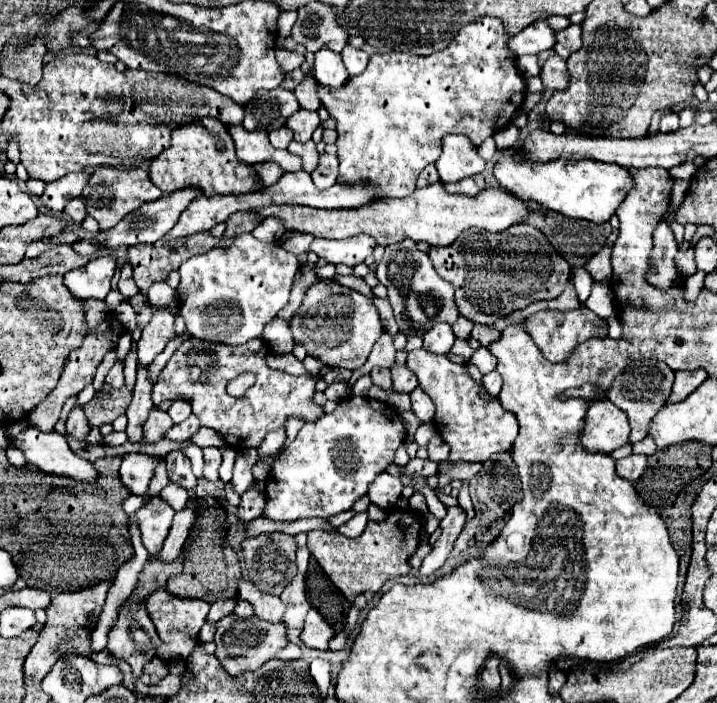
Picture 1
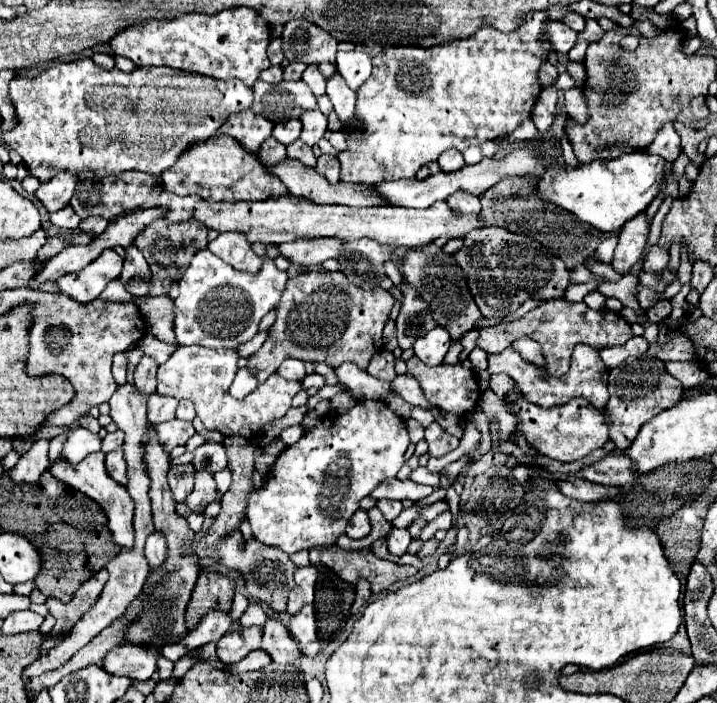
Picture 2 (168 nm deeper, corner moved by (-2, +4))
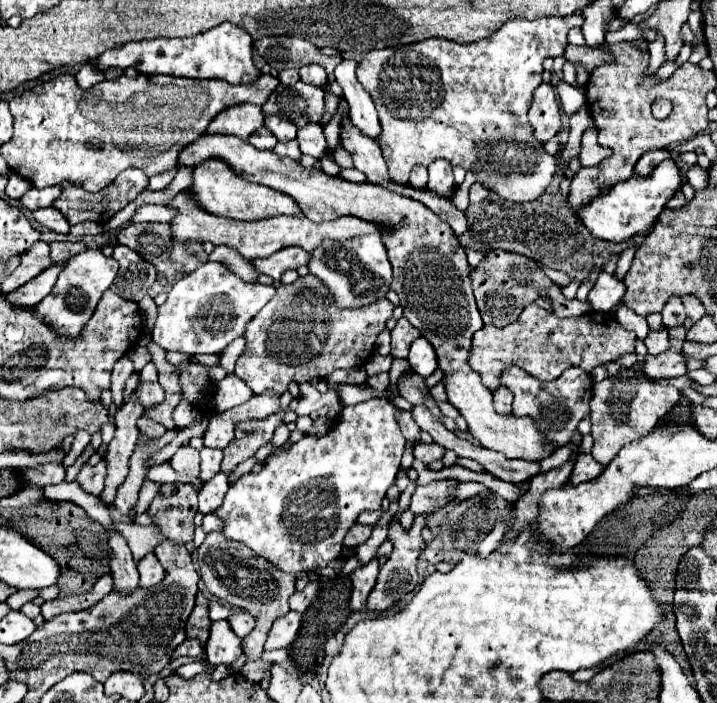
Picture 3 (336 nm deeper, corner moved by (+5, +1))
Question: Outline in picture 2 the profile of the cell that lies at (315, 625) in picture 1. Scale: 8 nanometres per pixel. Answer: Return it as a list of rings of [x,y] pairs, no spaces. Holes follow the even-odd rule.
[[[307,605],[303,607],[293,619],[289,619],[287,623],[291,635],[301,643],[301,645],[307,645],[307,643],[313,643],[317,641],[317,619],[315,619],[315,611],[313,611],[313,605]]]

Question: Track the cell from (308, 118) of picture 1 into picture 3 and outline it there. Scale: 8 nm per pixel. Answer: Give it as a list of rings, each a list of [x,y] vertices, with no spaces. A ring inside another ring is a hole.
[[[308,124],[308,126],[300,128],[296,140],[300,142],[302,154],[308,154],[316,160],[326,152],[326,138],[324,138],[320,124]]]

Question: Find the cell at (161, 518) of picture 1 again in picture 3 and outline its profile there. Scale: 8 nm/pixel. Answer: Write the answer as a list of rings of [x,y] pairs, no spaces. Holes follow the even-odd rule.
[[[152,552],[138,562],[138,572],[140,572],[140,588],[152,588],[164,578],[164,568],[160,566],[158,558]]]

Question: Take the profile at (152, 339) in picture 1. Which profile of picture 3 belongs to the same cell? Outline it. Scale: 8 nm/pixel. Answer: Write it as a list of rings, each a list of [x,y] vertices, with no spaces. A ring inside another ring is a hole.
[[[132,394],[130,402],[124,404],[120,410],[116,410],[114,414],[116,436],[108,446],[108,452],[104,454],[108,474],[106,474],[104,490],[100,494],[100,500],[108,506],[114,506],[116,490],[128,476],[128,462],[136,446],[136,434],[140,434],[136,430],[136,420],[140,418],[142,412],[144,408],[136,402],[136,394]]]

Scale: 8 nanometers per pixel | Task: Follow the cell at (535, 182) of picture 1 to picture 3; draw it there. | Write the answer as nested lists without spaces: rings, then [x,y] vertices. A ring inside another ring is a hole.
[[[668,158],[668,160],[660,162],[648,178],[632,176],[628,182],[620,182],[620,186],[612,186],[612,190],[608,190],[608,194],[604,194],[604,196],[596,198],[596,202],[590,202],[588,206],[584,206],[584,210],[580,210],[578,216],[594,238],[608,240],[608,242],[624,242],[624,240],[630,240],[632,236],[648,234],[652,230],[652,226],[656,224],[660,212],[664,210],[666,202],[678,190],[682,190],[682,184],[684,184],[684,178],[682,178],[678,166],[674,164],[672,158]]]

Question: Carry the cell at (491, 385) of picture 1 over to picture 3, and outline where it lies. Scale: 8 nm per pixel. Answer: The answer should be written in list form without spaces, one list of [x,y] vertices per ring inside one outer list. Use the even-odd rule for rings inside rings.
[[[500,386],[500,390],[496,390],[494,410],[498,414],[510,414],[512,412],[512,392],[506,386]]]

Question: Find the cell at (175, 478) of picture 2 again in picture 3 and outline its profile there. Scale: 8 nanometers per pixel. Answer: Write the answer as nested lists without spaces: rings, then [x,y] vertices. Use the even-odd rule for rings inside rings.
[[[164,484],[154,496],[148,514],[172,544],[186,544],[194,538],[194,514],[198,512],[196,490],[190,484]]]

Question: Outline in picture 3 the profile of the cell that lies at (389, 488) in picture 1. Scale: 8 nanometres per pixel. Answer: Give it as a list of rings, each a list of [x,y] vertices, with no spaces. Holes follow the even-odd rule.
[[[438,480],[438,482],[430,482],[426,486],[416,486],[416,492],[410,502],[410,512],[416,516],[418,514],[426,514],[426,516],[436,514],[450,500],[456,498],[456,494],[454,494],[456,486],[458,486],[456,480]]]

